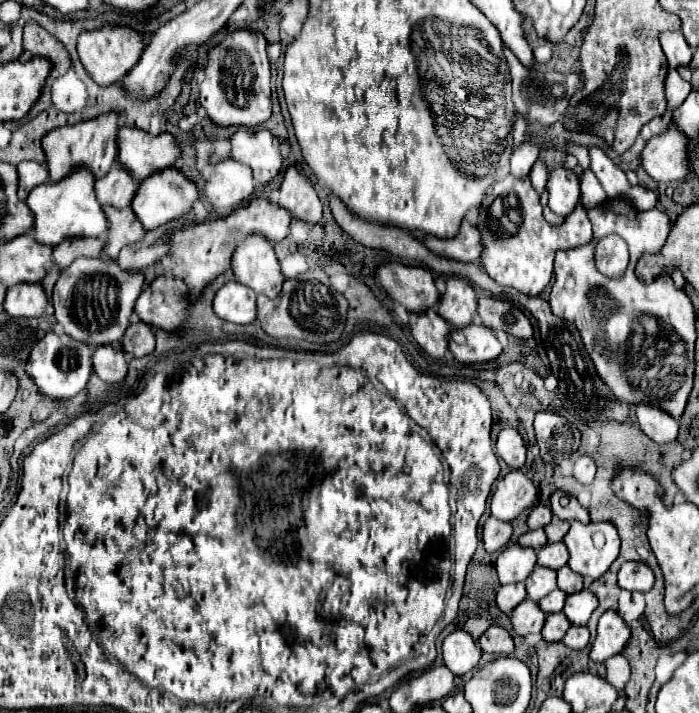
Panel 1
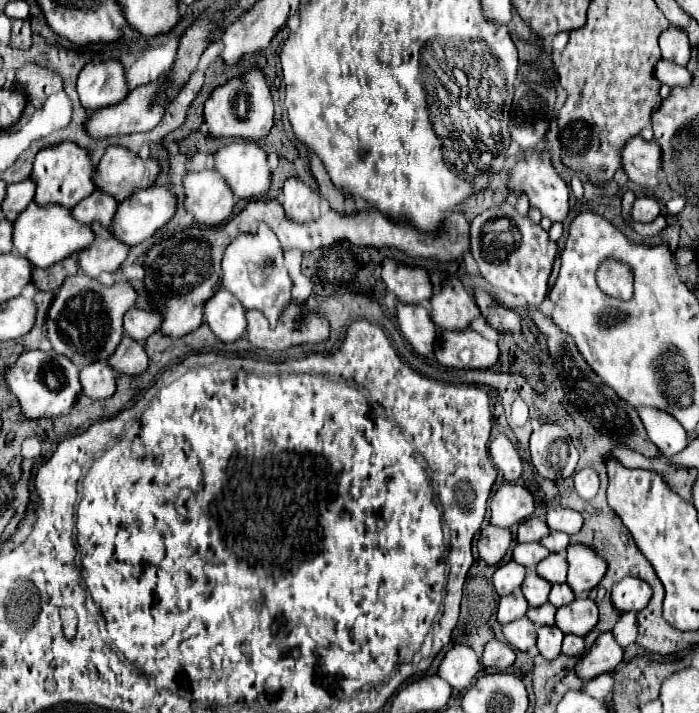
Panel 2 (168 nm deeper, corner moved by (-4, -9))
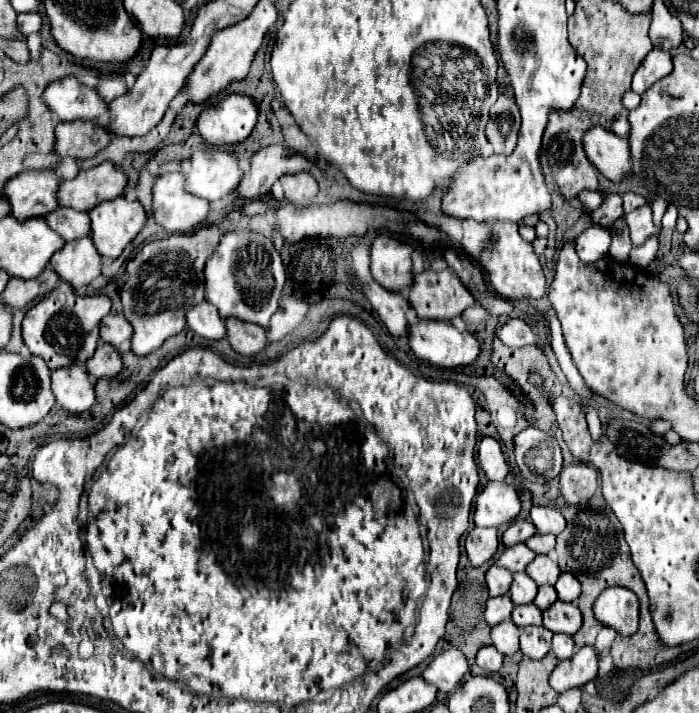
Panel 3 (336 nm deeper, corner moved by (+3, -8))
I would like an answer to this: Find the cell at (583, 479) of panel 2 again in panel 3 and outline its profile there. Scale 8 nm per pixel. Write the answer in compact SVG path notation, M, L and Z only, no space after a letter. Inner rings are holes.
M570 465L564 467L560 473L562 497L570 505L588 503L596 491L596 469L586 465Z

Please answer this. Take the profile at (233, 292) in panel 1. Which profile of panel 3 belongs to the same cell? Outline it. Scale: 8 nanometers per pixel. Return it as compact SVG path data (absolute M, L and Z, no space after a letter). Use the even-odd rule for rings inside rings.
M208 301L194 305L186 313L186 321L188 321L188 327L194 333L198 333L200 337L214 339L214 341L226 337L226 319L220 317L218 309L214 305L210 305Z

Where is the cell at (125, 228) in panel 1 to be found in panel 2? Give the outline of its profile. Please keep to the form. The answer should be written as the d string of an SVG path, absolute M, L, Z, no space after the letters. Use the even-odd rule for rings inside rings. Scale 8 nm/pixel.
M93 222L91 230L95 240L77 254L77 264L85 276L97 278L101 272L115 272L127 258L129 246L117 242L107 228L101 228L99 222Z

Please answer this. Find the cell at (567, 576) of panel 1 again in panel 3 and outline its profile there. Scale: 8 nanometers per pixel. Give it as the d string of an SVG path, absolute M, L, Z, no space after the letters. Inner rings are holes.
M542 585L542 587L538 589L538 595L536 595L534 603L544 611L544 609L548 609L556 599L558 599L556 589L554 589L554 587L550 587L550 585Z

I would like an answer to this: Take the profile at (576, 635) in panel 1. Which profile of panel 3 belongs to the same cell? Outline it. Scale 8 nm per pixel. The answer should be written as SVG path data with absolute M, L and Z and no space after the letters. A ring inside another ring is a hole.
M558 633L552 637L552 651L562 659L568 659L574 655L574 639L570 635Z

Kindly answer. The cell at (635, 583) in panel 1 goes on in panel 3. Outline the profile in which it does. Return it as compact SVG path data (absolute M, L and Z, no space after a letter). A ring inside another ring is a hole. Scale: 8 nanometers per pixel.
M614 585L600 593L594 603L594 617L614 627L620 635L632 635L638 629L638 597L634 591Z

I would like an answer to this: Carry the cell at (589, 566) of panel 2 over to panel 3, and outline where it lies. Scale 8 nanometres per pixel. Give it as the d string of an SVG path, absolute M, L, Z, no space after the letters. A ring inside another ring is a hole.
M570 571L560 573L560 577L558 577L554 587L558 591L558 599L562 599L562 601L576 601L580 597L580 593L582 593L580 581Z

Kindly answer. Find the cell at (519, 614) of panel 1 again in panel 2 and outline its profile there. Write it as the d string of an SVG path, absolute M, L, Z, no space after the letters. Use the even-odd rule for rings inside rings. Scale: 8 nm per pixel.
M521 618L517 622L505 624L503 626L503 636L513 648L517 648L521 652L527 652L537 642L537 626L533 622L529 622L527 618Z

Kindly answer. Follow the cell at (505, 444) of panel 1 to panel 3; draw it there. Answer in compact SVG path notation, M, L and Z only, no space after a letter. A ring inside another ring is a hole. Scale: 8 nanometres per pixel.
M484 437L478 445L478 463L490 481L504 481L510 467L502 453L500 443L494 437Z

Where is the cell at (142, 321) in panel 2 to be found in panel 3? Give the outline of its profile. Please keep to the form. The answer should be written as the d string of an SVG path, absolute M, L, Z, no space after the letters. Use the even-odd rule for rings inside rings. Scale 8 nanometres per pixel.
M106 315L100 325L100 339L118 347L124 341L130 341L132 325L126 321L124 315Z

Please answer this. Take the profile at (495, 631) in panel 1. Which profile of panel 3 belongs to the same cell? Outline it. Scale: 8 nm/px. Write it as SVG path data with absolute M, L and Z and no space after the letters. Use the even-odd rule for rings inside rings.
M486 645L478 651L476 663L486 671L486 673L496 673L502 667L502 653L494 645Z

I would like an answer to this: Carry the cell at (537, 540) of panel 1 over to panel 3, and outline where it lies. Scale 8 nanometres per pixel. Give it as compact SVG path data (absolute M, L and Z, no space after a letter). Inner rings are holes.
M518 543L518 545L512 545L512 547L506 547L506 551L498 557L496 565L498 567L504 567L512 573L516 571L524 571L526 565L536 557L536 553L532 549L528 549L524 543Z

